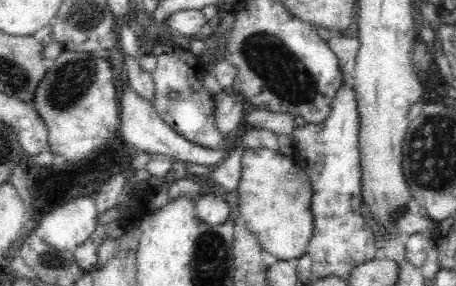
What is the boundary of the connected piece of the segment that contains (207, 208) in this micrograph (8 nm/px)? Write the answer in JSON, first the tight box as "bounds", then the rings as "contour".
{"bounds":[196,188,230,228],"contour":[[[212,188],[207,189],[196,200],[196,215],[213,228],[226,227],[230,218],[230,206],[220,192]]]}

